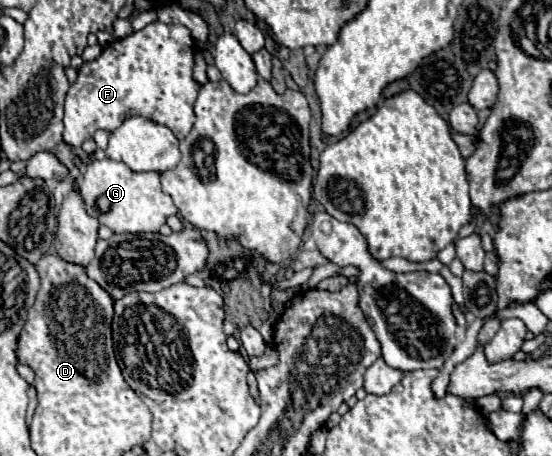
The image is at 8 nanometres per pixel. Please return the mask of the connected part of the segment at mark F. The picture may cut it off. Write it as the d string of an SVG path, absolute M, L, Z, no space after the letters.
M152 22L144 30L134 32L126 38L114 40L112 44L104 46L102 54L92 60L84 62L78 70L76 84L70 86L64 102L64 142L70 146L80 146L86 138L90 138L98 128L102 130L116 130L124 118L140 114L158 124L168 126L178 140L186 138L190 128L196 122L194 102L200 92L200 84L194 80L194 56L196 46L190 30L182 24L160 24Z

